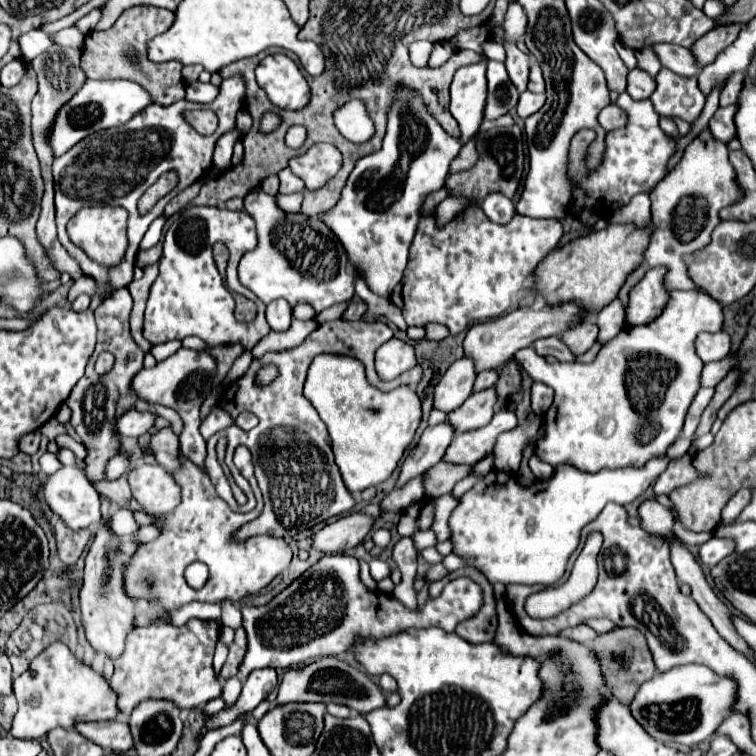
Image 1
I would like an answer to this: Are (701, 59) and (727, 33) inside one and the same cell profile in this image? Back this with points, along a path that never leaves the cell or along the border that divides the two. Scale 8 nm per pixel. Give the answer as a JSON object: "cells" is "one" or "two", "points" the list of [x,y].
{"cells":"one","points":[[716,46]]}

